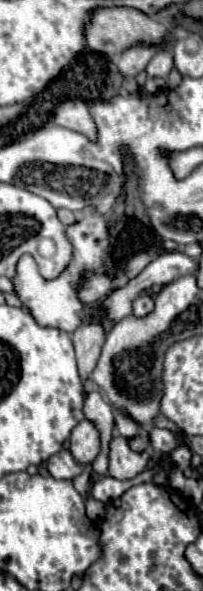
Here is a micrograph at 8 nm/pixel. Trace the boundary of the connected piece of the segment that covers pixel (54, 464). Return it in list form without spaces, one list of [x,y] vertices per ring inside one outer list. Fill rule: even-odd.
[[[62,449],[56,455],[52,455],[46,461],[46,467],[48,467],[48,473],[54,479],[74,479],[76,475],[82,473],[82,467],[74,461],[74,457],[66,449]]]

